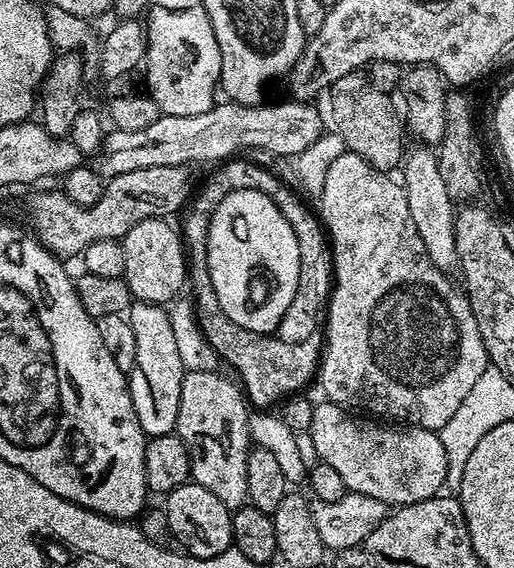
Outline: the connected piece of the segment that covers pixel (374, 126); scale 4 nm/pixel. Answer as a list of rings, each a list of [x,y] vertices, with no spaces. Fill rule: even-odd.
[[[354,70],[349,72],[349,76],[341,76],[341,80],[337,80],[329,88],[331,94],[331,118],[329,114],[329,122],[335,125],[335,130],[339,133],[339,138],[344,142],[346,149],[350,153],[361,156],[361,160],[365,160],[373,168],[384,172],[391,172],[402,163],[405,157],[405,149],[403,150],[403,134],[405,138],[405,130],[395,119],[395,110],[397,114],[397,106],[393,101],[392,95],[381,92],[381,88],[377,88],[371,83],[370,77],[363,70]]]

